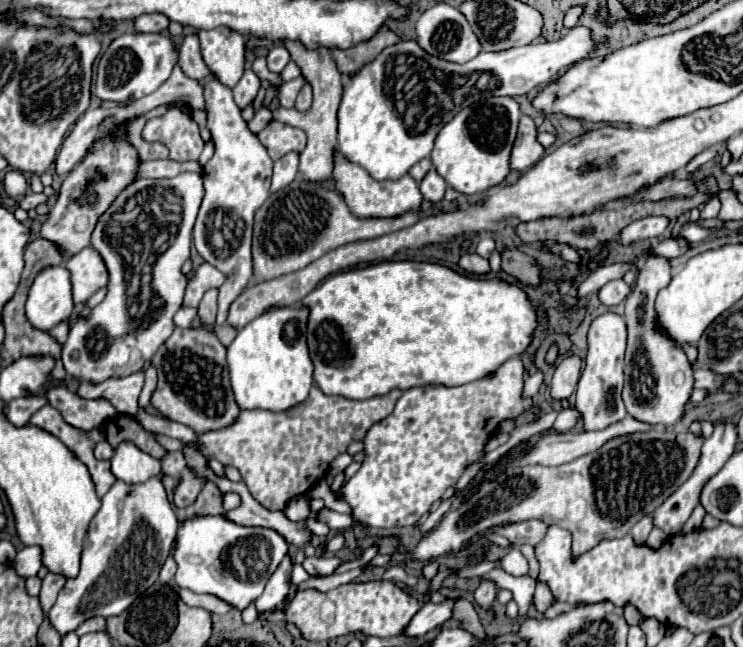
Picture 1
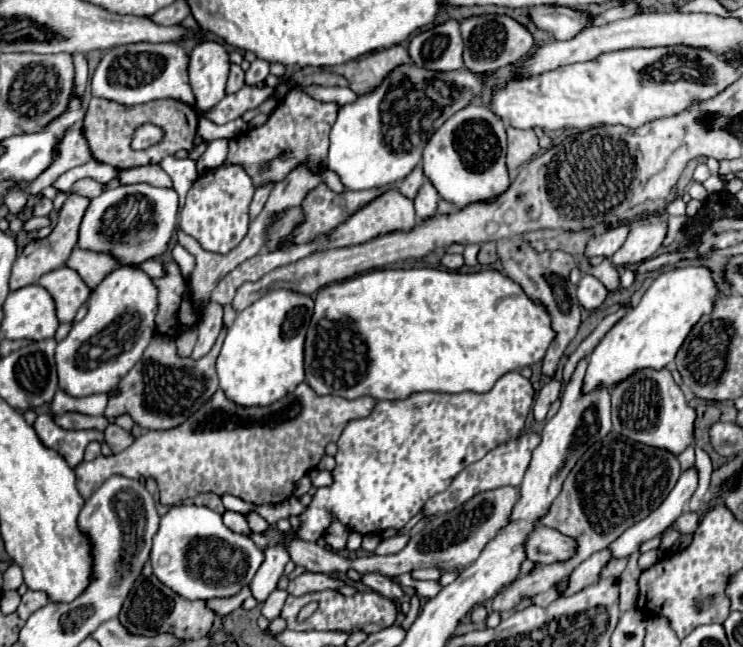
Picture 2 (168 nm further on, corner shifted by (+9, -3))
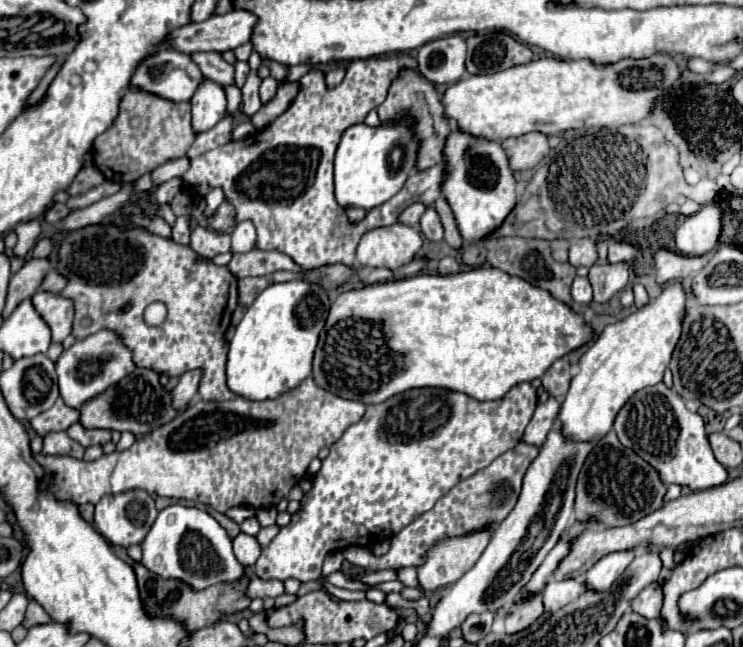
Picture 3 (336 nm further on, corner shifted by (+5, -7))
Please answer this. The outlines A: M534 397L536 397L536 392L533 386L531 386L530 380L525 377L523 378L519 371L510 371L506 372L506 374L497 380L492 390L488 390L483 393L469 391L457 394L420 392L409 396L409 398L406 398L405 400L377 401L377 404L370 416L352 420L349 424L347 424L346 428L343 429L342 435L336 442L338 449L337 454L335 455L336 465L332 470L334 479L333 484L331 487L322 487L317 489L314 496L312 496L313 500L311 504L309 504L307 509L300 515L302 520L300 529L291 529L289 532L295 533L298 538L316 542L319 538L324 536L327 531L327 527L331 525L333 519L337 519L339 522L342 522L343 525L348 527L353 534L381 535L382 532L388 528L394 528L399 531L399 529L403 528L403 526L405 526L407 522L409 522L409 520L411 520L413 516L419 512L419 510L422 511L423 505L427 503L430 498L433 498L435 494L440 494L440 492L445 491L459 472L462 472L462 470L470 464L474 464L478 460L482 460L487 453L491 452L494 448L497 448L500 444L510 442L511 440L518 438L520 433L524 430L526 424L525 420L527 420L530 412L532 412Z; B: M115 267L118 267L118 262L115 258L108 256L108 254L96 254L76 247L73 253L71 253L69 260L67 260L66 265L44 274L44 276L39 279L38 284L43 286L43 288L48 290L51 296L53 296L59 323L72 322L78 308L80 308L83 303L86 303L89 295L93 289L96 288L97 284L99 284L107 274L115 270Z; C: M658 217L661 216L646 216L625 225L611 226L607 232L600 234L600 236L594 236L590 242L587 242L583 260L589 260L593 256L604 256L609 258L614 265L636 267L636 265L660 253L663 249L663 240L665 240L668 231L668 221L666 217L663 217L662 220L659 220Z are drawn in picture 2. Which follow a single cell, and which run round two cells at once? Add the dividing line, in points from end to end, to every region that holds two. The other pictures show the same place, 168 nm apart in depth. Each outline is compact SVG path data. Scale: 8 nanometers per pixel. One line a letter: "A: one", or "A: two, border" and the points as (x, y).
A: one
B: two, border (65, 265), (76, 270), (78, 275), (92, 290)
C: two, border (628, 224), (629, 233), (626, 239), (608, 257)

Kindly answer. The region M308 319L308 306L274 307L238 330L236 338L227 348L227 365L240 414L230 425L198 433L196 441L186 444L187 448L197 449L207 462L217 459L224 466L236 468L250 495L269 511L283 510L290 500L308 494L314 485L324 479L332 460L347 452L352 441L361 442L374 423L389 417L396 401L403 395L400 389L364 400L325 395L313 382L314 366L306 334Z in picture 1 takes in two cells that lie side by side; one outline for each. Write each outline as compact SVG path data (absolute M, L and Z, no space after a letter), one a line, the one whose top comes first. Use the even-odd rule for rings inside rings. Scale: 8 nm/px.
M299 304L293 307L274 307L238 330L236 338L227 348L227 365L234 398L241 410L287 411L308 397L314 384L314 366L307 345L308 319L308 306Z
M314 383L303 403L298 403L287 411L241 410L235 422L221 429L198 433L196 441L187 443L186 446L197 449L207 462L217 459L224 466L236 468L250 495L269 511L279 511L285 509L290 500L308 494L314 485L324 479L332 460L341 453L347 452L348 445L352 441L361 442L366 431L374 423L389 417L396 401L402 395L400 389L394 389L386 395L352 400L338 395L325 395Z

